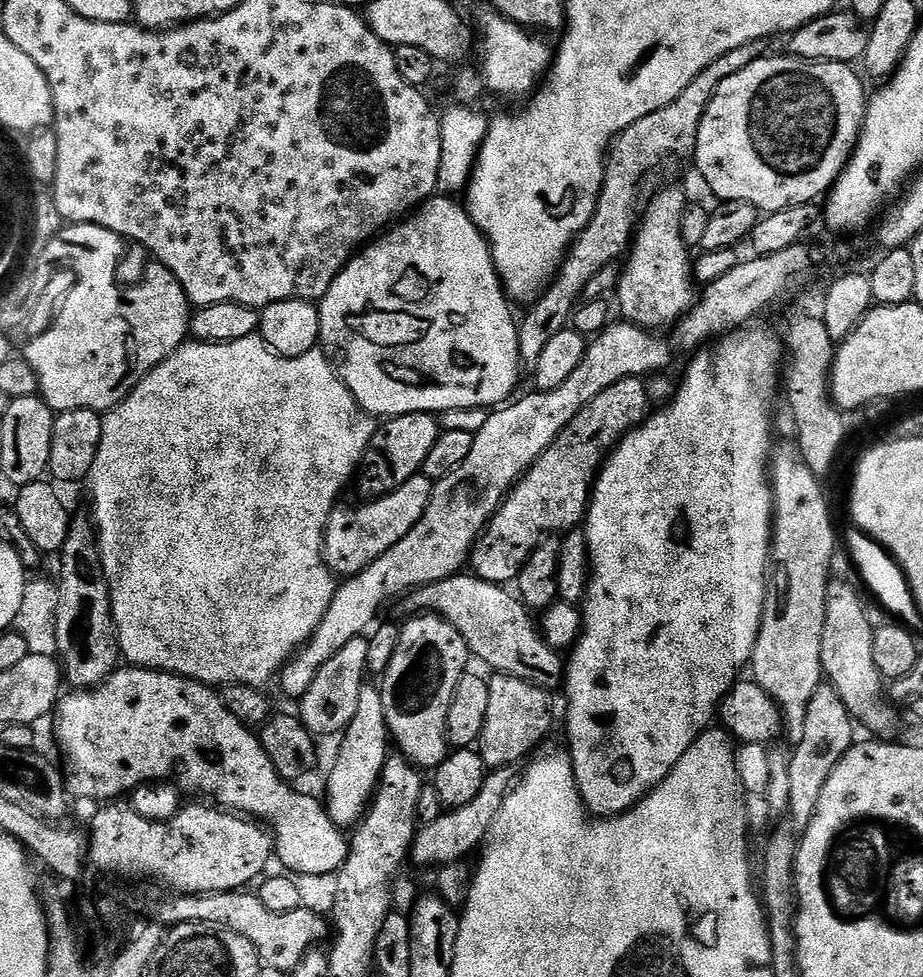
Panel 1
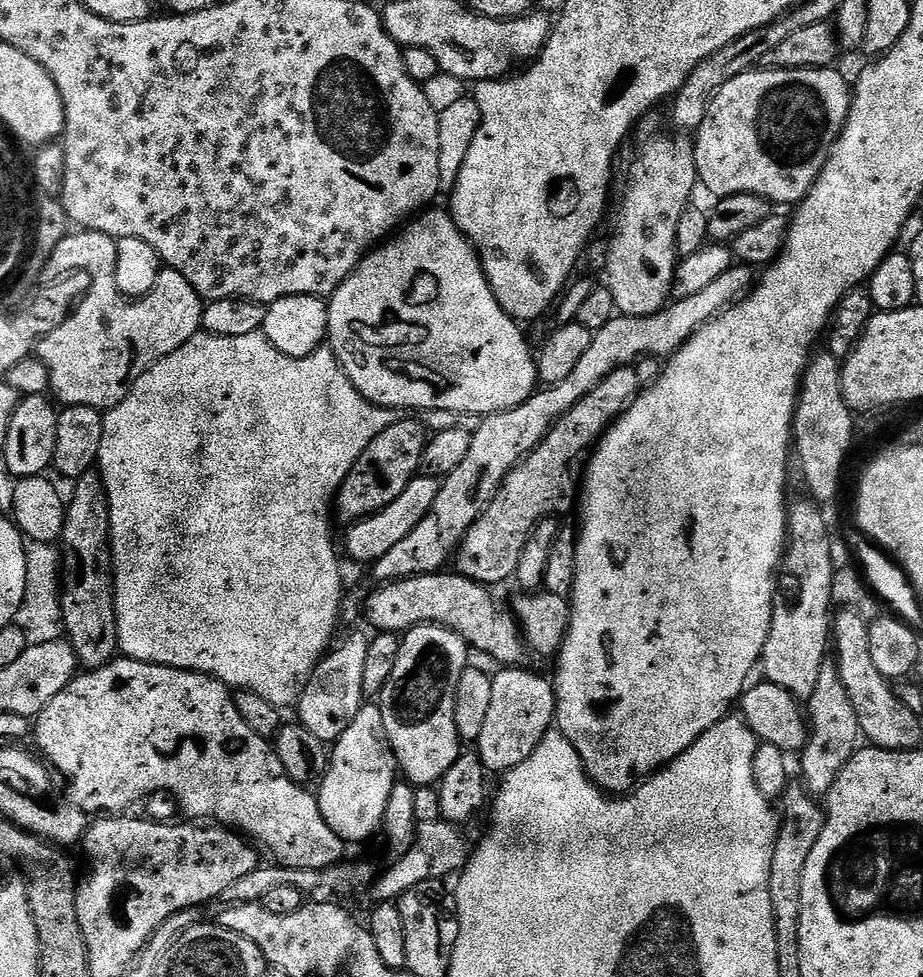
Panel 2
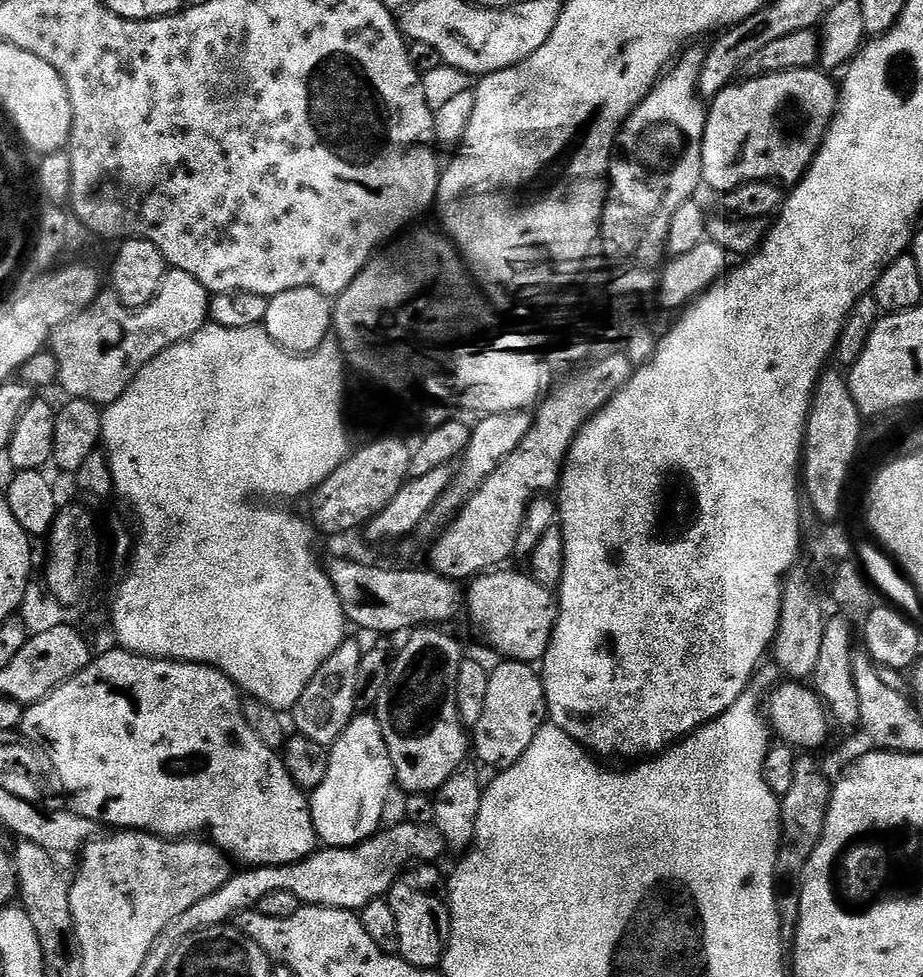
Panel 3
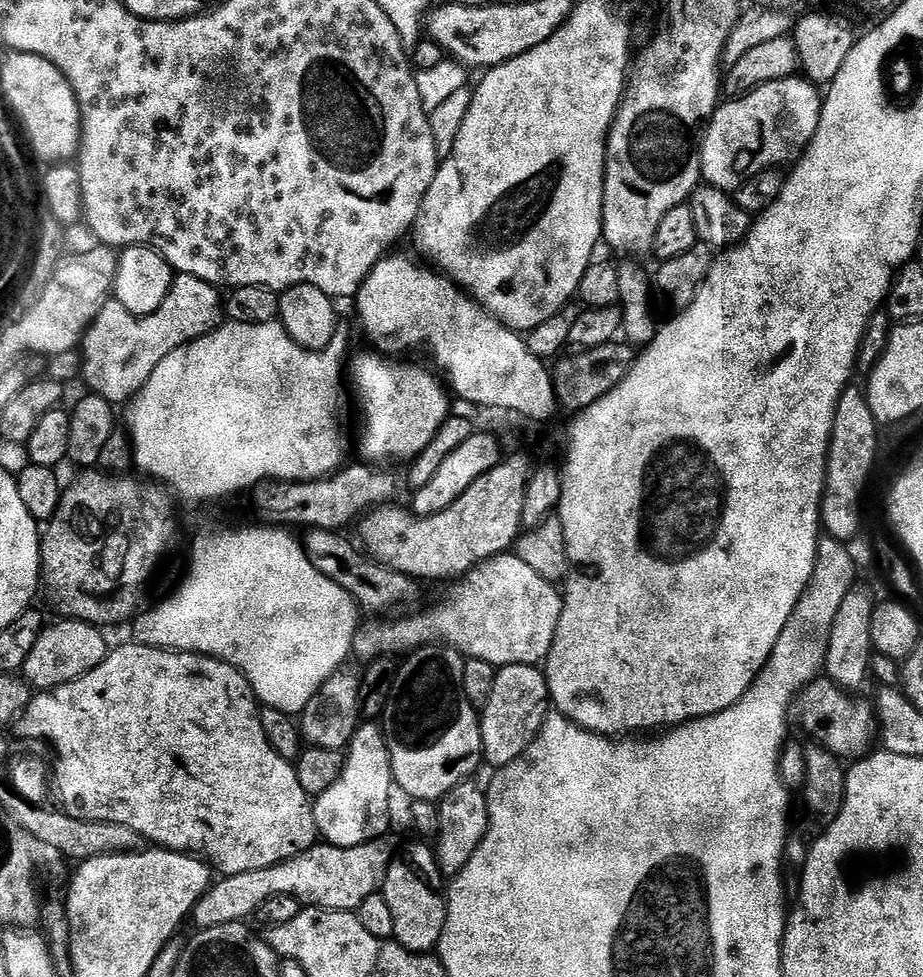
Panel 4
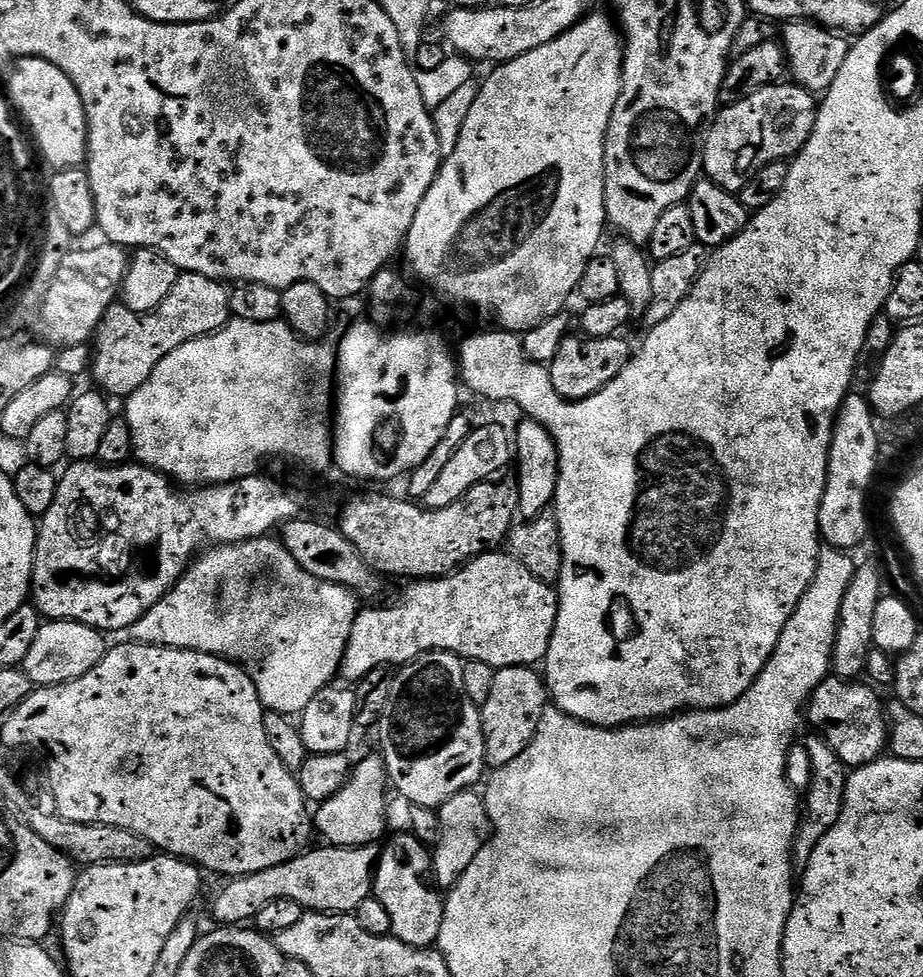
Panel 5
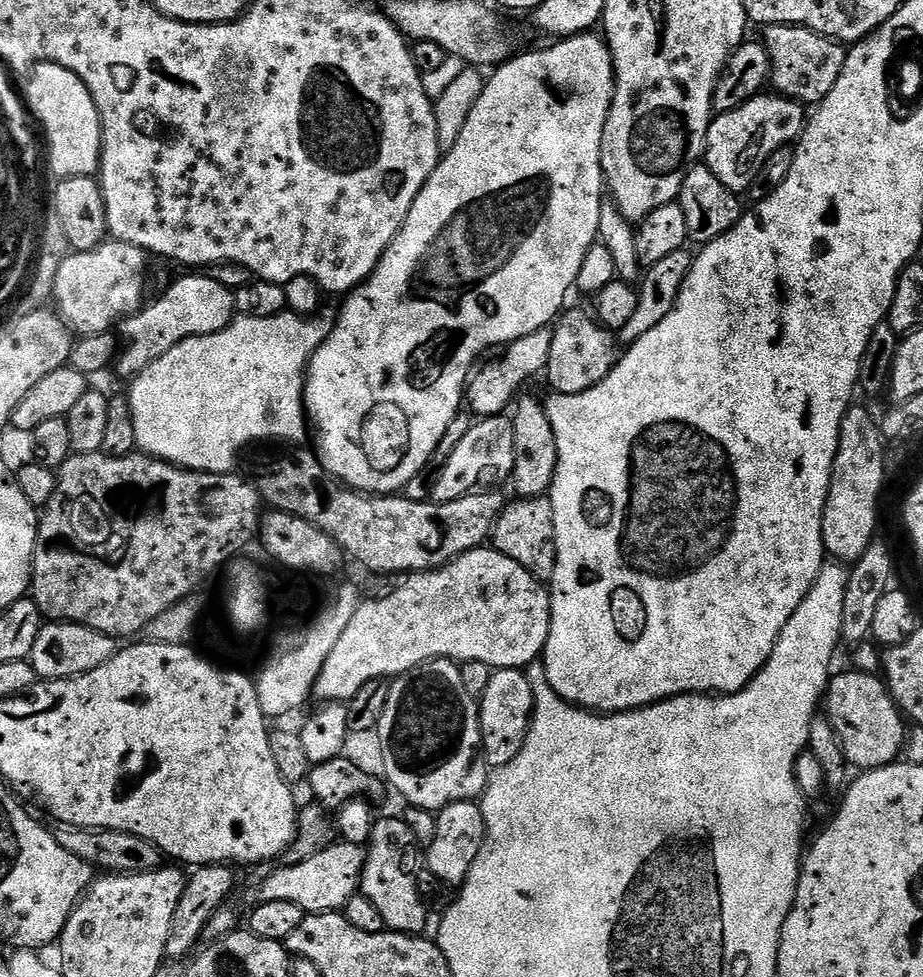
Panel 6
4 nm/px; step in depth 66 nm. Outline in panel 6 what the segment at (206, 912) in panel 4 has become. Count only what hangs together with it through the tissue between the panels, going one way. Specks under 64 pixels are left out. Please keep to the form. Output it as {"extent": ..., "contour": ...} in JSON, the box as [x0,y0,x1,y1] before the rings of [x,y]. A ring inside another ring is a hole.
{"extent":[256,842,368,914],"contour":[[[333,842],[328,847],[322,849],[318,854],[306,858],[297,864],[285,863],[284,868],[276,868],[260,885],[256,888],[256,904],[262,902],[295,902],[297,906],[302,906],[305,914],[314,912],[340,912],[360,891],[360,879],[364,873],[364,863],[368,853],[363,844],[349,844],[345,842]]]}

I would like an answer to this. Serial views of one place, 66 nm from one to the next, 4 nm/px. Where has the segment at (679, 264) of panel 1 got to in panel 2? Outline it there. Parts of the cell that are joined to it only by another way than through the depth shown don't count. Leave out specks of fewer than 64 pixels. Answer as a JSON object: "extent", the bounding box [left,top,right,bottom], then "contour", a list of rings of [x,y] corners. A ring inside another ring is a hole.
{"extent":[606,131,698,316],"contour":[[[679,131],[656,132],[640,144],[632,173],[628,176],[628,193],[620,204],[620,221],[616,224],[616,237],[608,248],[608,280],[606,286],[614,294],[617,313],[621,316],[653,316],[664,309],[674,292],[676,282],[676,239],[678,218],[688,207],[692,191],[698,188],[696,174],[696,145],[693,137]]]}

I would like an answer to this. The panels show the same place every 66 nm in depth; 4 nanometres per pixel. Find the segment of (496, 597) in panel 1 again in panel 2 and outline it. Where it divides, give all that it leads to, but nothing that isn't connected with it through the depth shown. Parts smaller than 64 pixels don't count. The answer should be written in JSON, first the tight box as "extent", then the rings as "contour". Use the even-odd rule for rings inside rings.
{"extent":[362,570,526,665],"contour":[[[441,570],[381,583],[362,604],[362,612],[376,627],[377,633],[403,634],[420,624],[439,624],[441,628],[449,628],[458,634],[475,651],[477,648],[482,655],[497,660],[497,665],[523,665],[526,641],[519,623],[515,615],[509,609],[507,612],[488,592],[491,591],[485,585],[461,576],[455,570]]]}

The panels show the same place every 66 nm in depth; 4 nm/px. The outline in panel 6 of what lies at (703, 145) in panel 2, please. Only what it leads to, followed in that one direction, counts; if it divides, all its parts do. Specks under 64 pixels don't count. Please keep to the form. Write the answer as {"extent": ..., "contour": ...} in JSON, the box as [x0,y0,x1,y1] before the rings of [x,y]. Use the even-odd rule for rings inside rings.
{"extent":[707,94,805,194],"contour":[[[779,94],[768,95],[755,96],[734,110],[719,113],[708,128],[707,166],[722,186],[737,194],[747,193],[757,183],[766,158],[770,158],[774,150],[799,141],[800,133],[804,131],[805,105]]]}

